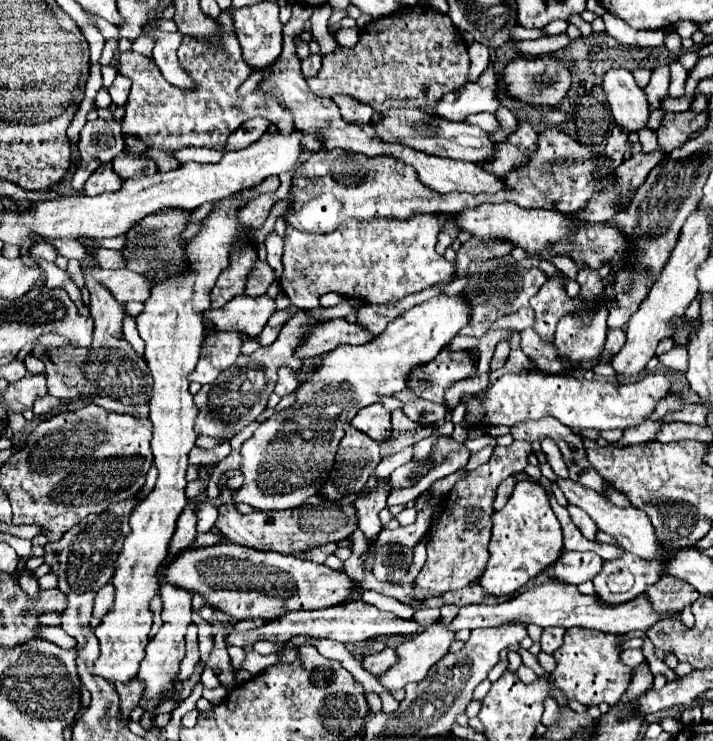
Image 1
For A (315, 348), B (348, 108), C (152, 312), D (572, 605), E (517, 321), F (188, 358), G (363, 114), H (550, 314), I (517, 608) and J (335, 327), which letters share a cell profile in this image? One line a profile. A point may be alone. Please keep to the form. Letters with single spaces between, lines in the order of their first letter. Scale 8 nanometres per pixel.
A J
B G
C F
D I
E
H

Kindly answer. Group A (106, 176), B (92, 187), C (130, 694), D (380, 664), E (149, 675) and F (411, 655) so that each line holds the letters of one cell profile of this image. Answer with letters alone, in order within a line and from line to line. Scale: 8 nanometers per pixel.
A B
C
D
E
F

